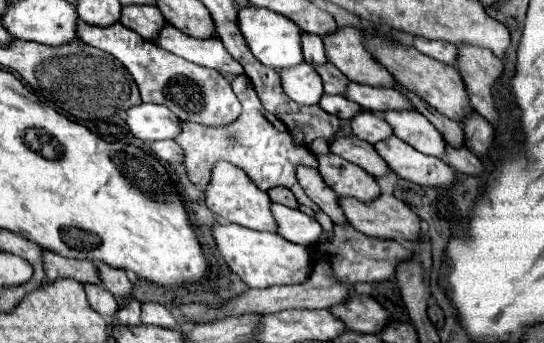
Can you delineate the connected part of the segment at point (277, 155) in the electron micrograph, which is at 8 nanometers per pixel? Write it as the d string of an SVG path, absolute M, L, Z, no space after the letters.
M238 75L232 81L232 89L242 103L242 113L236 121L228 123L228 127L204 127L200 123L182 123L182 133L176 137L176 143L186 153L184 165L190 175L190 181L204 189L210 183L210 171L216 165L216 161L228 161L244 169L246 175L262 191L268 191L272 187L288 187L296 195L300 205L308 205L314 211L318 211L318 205L312 199L308 199L308 195L296 179L298 165L318 169L316 155L306 145L296 145L288 127L280 123L280 119L264 111L260 97L256 95L256 89L252 87L252 81L246 75Z

